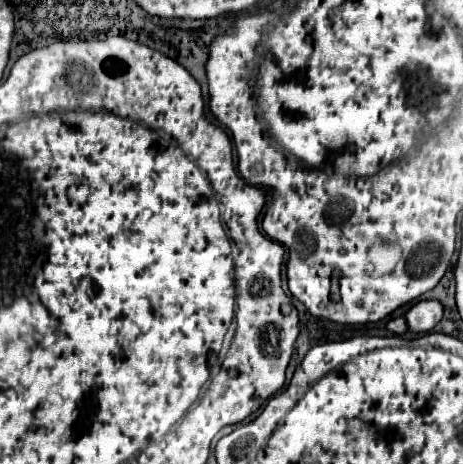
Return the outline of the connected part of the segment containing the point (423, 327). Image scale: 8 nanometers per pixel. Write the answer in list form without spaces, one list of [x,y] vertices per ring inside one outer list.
[[[421,300],[413,304],[405,314],[409,332],[413,334],[425,334],[433,330],[441,318],[443,318],[443,306],[437,300]]]

